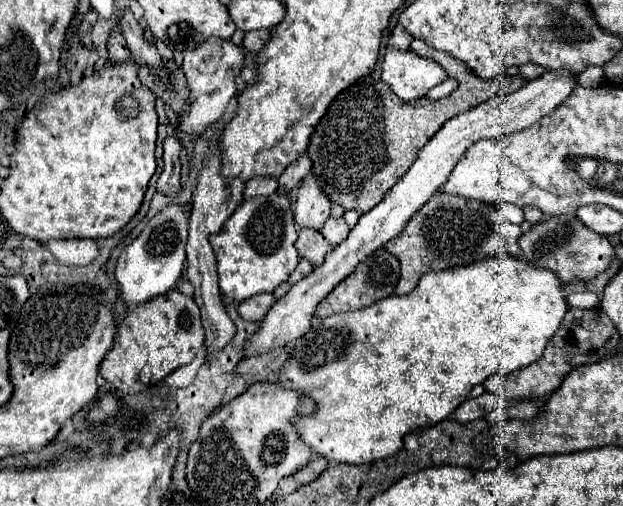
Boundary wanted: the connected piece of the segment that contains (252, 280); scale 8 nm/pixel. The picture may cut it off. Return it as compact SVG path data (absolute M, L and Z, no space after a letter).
M274 194L270 198L256 196L242 202L226 220L222 230L210 236L210 244L218 260L222 294L236 296L236 302L242 302L252 294L274 292L282 282L288 280L298 264L298 252L294 248L296 238L298 228L286 194Z

